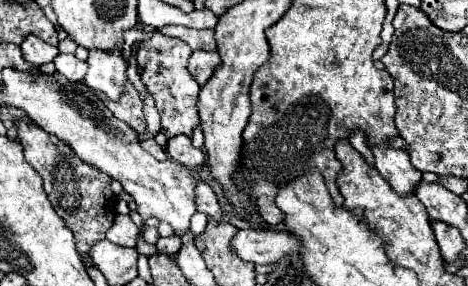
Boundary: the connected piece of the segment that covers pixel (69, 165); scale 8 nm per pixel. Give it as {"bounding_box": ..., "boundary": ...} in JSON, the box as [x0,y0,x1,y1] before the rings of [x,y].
{"bounding_box":[17,121,115,253],"boundary":[[[19,121],[17,125],[19,131],[19,141],[25,149],[25,159],[27,163],[43,177],[45,183],[45,193],[57,211],[59,217],[63,217],[65,225],[73,231],[75,235],[75,245],[81,253],[89,253],[89,249],[105,239],[107,229],[113,223],[115,215],[115,199],[111,193],[111,177],[103,175],[97,167],[91,167],[89,163],[83,163],[67,143],[57,141],[53,135],[45,133],[37,125]]]}

